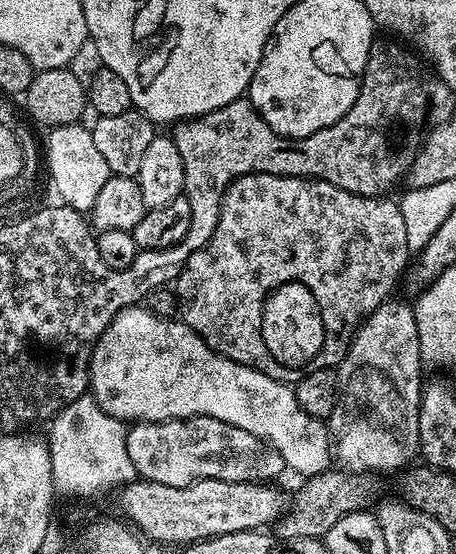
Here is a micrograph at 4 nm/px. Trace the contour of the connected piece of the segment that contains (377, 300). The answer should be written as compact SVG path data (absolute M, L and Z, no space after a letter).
M256 172L239 178L225 189L219 222L215 226L207 246L195 250L195 254L191 254L191 258L187 258L183 270L177 275L175 289L177 288L177 304L181 307L180 319L191 330L195 330L195 334L204 338L205 344L211 346L211 350L215 350L219 355L225 356L237 364L252 368L254 364L257 364L257 360L265 360L265 351L267 351L261 333L265 300L280 284L302 283L314 294L315 300L319 304L319 310L324 310L323 320L329 320L329 328L333 328L333 332L341 332L341 340L345 340L345 336L353 336L361 327L361 321L394 295L393 287L400 278L403 278L411 264L411 253L407 246L407 226L403 223L400 203L396 199L389 199L393 198L351 194L339 186L331 186L322 180L307 180L304 176L276 176Z

